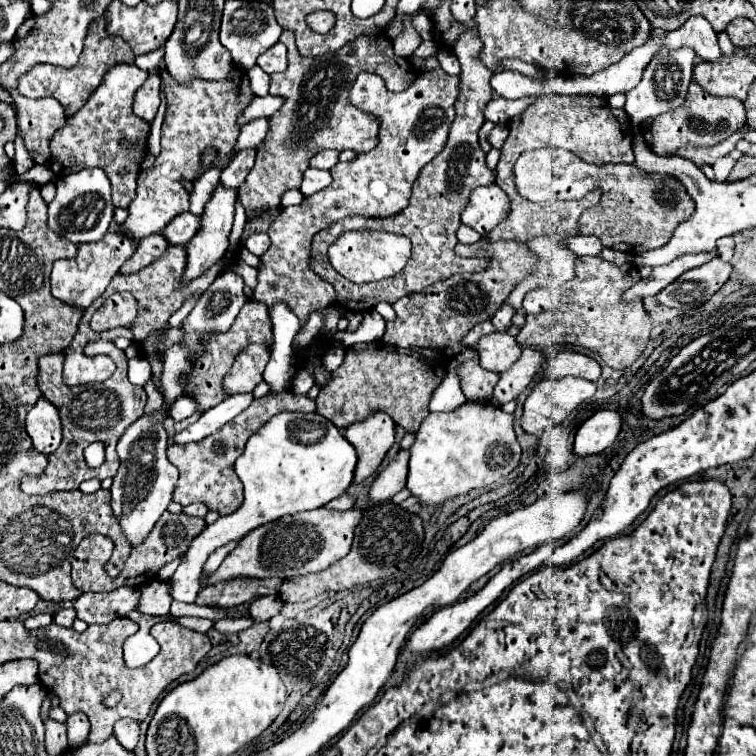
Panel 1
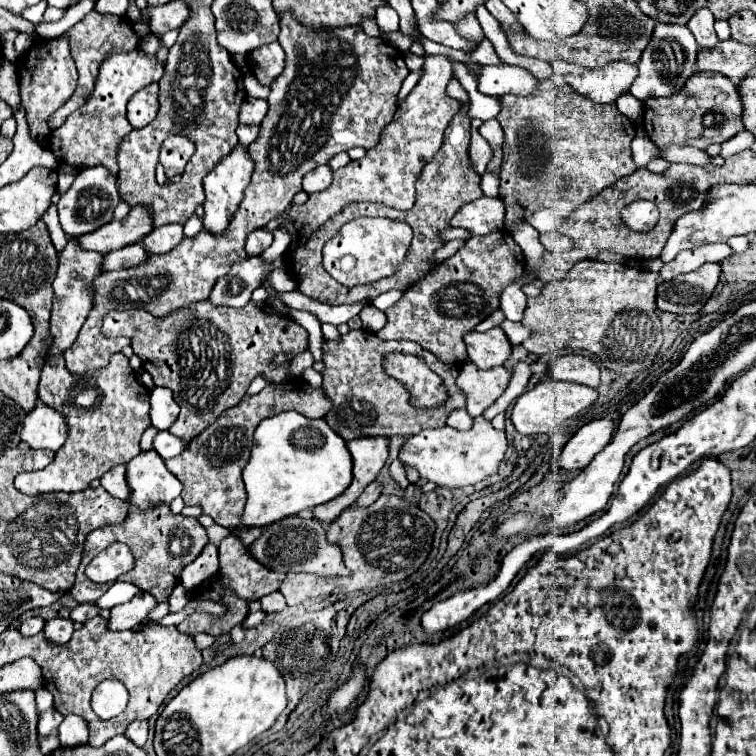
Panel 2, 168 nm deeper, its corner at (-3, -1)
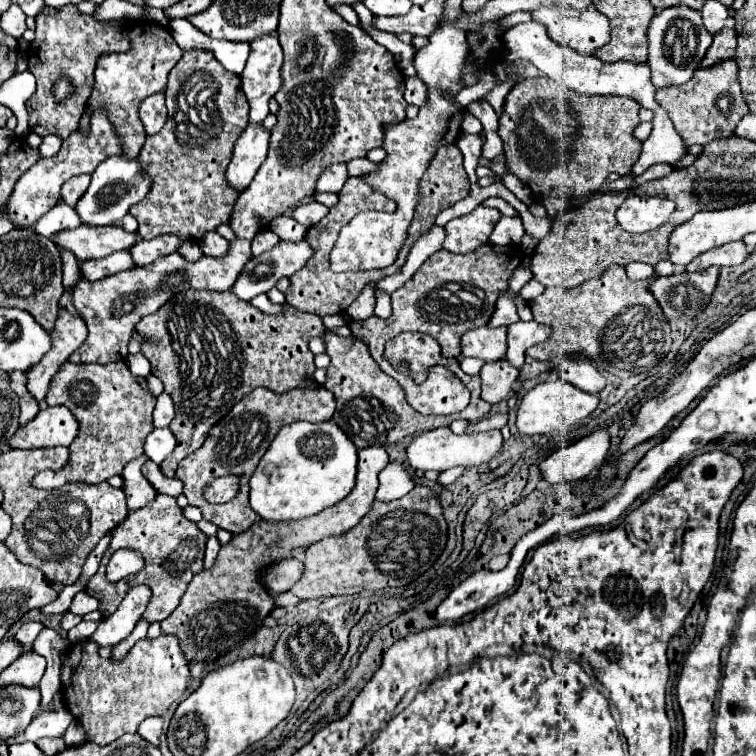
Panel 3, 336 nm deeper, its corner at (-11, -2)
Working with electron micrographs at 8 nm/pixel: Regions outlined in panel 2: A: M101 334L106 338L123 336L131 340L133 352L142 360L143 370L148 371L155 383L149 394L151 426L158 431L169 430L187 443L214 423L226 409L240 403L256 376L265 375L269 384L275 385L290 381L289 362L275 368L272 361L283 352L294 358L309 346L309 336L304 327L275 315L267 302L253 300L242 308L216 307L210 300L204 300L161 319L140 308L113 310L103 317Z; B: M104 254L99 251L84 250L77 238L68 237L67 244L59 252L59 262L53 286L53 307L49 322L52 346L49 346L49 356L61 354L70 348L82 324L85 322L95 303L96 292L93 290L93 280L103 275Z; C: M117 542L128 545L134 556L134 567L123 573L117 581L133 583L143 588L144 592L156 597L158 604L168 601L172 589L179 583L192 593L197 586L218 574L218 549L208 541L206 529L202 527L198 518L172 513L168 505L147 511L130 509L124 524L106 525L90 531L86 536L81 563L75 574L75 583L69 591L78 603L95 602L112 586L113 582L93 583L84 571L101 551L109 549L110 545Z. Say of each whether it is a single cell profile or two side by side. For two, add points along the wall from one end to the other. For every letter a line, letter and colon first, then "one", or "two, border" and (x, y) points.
A: two, border (155, 386), (166, 386), (171, 391), (174, 401), (179, 407), (179, 413), (169, 429)
B: one
C: two, border (208, 541), (200, 552), (180, 571), (179, 580), (181, 582)

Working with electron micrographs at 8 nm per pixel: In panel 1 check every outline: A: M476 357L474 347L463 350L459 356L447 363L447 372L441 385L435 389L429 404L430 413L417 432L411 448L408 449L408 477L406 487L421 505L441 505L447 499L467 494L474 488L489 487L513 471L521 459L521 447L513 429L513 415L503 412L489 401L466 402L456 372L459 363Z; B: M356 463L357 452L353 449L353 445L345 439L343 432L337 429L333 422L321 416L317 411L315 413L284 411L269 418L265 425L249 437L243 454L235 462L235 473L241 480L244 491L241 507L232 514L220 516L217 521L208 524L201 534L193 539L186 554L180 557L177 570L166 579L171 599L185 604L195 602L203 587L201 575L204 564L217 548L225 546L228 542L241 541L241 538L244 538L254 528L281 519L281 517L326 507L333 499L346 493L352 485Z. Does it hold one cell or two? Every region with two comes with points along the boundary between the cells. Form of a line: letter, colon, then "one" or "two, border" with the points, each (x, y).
A: two, border (466, 402), (450, 411), (430, 413)
B: one

